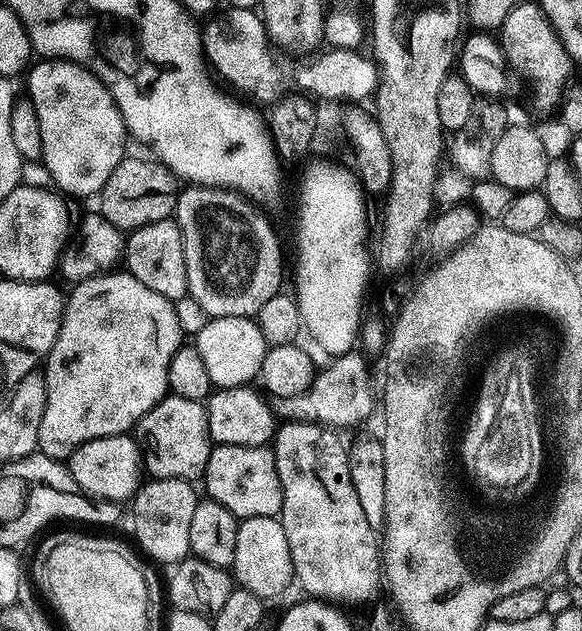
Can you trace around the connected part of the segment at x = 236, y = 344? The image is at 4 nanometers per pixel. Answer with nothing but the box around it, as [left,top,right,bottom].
[195,317,267,389]

